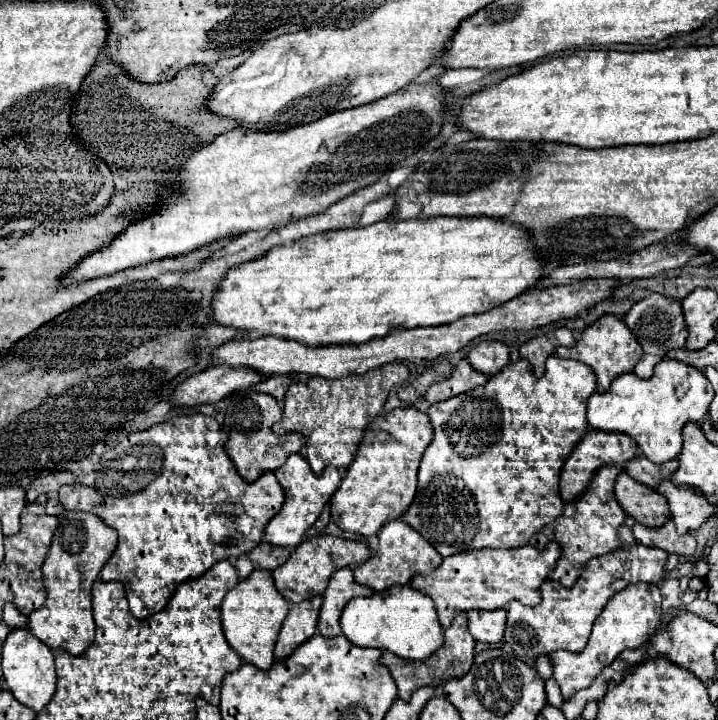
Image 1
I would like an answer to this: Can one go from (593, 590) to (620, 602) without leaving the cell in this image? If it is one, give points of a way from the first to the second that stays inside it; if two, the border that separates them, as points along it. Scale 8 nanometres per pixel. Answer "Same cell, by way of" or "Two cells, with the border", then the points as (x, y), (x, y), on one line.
Two cells, with the border (586, 647), (596, 618), (602, 612), (606, 602), (616, 592), (623, 590), (628, 584), (637, 584), (638, 582), (649, 582), (650, 584), (659, 585)

